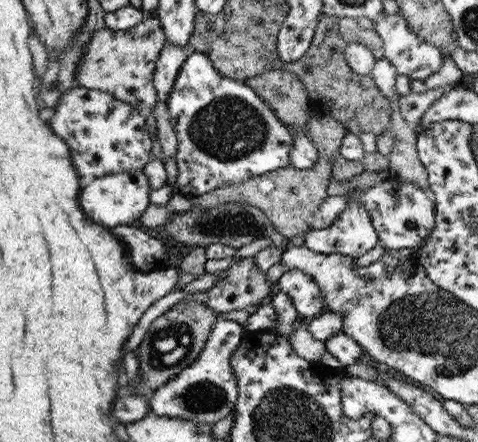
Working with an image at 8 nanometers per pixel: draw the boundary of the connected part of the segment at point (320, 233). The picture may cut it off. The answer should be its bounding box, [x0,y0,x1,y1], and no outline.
[302,192,379,260]

